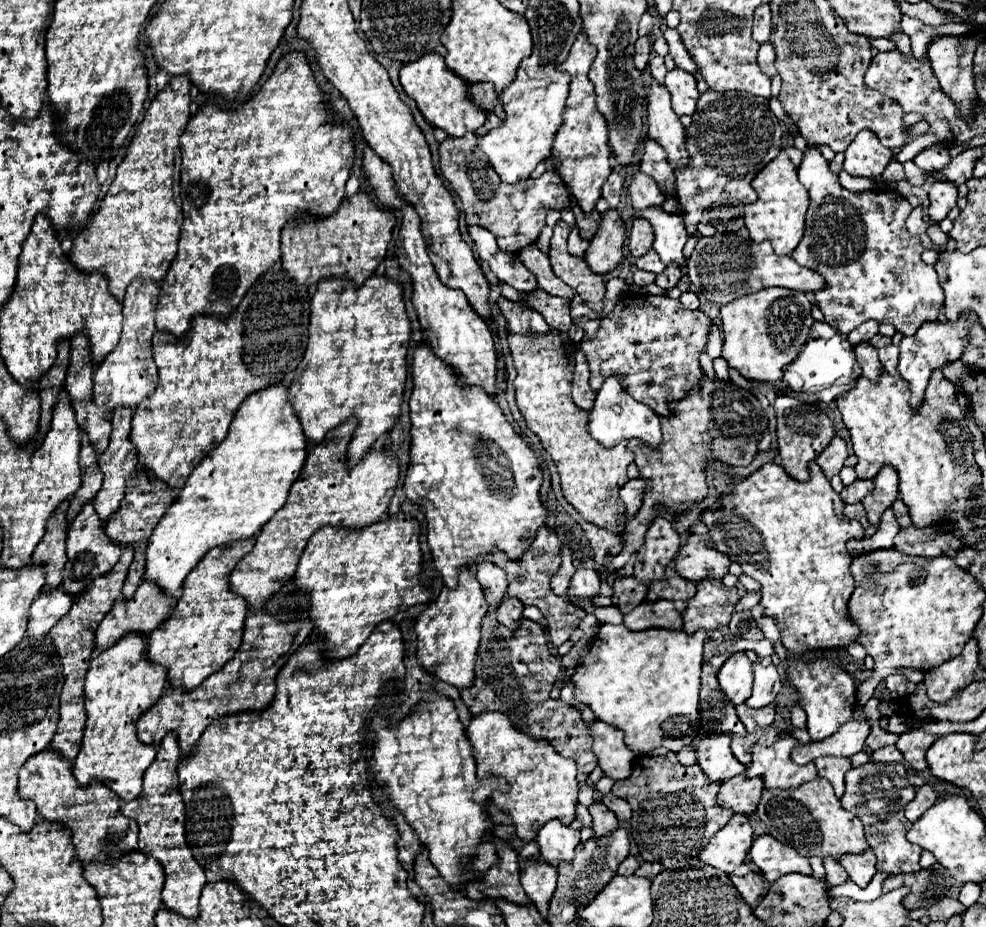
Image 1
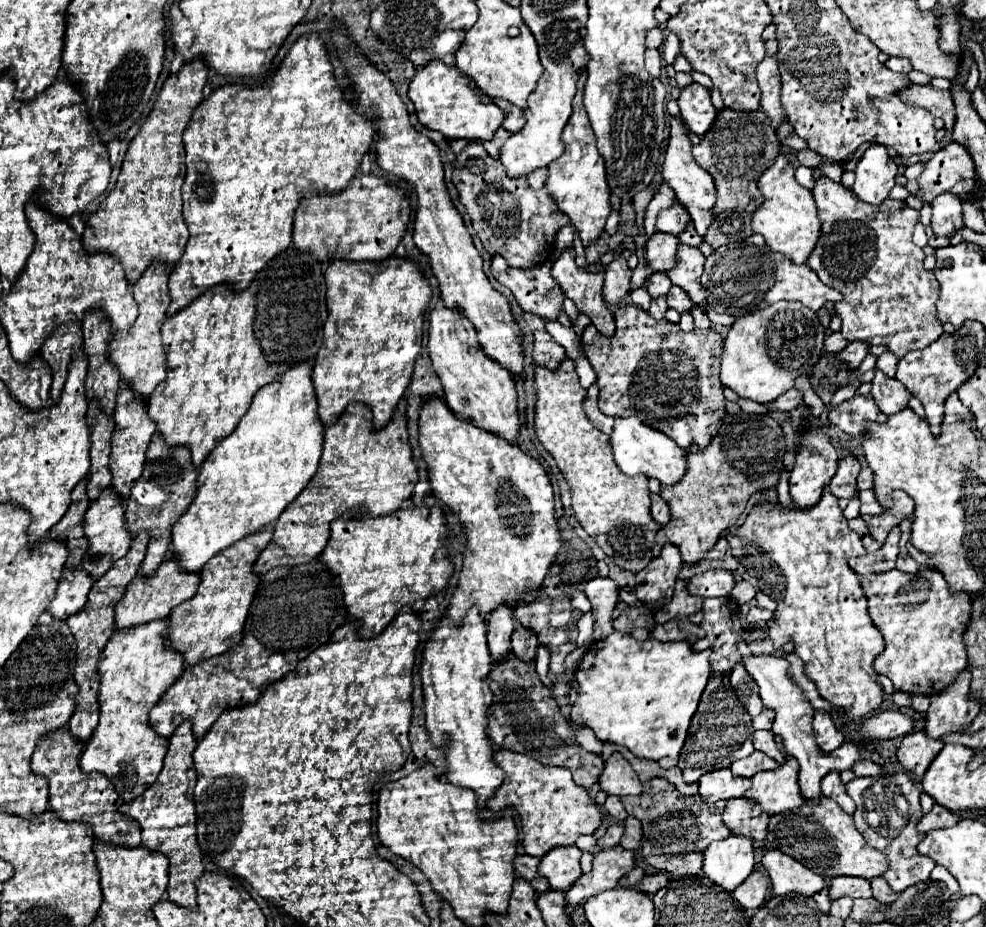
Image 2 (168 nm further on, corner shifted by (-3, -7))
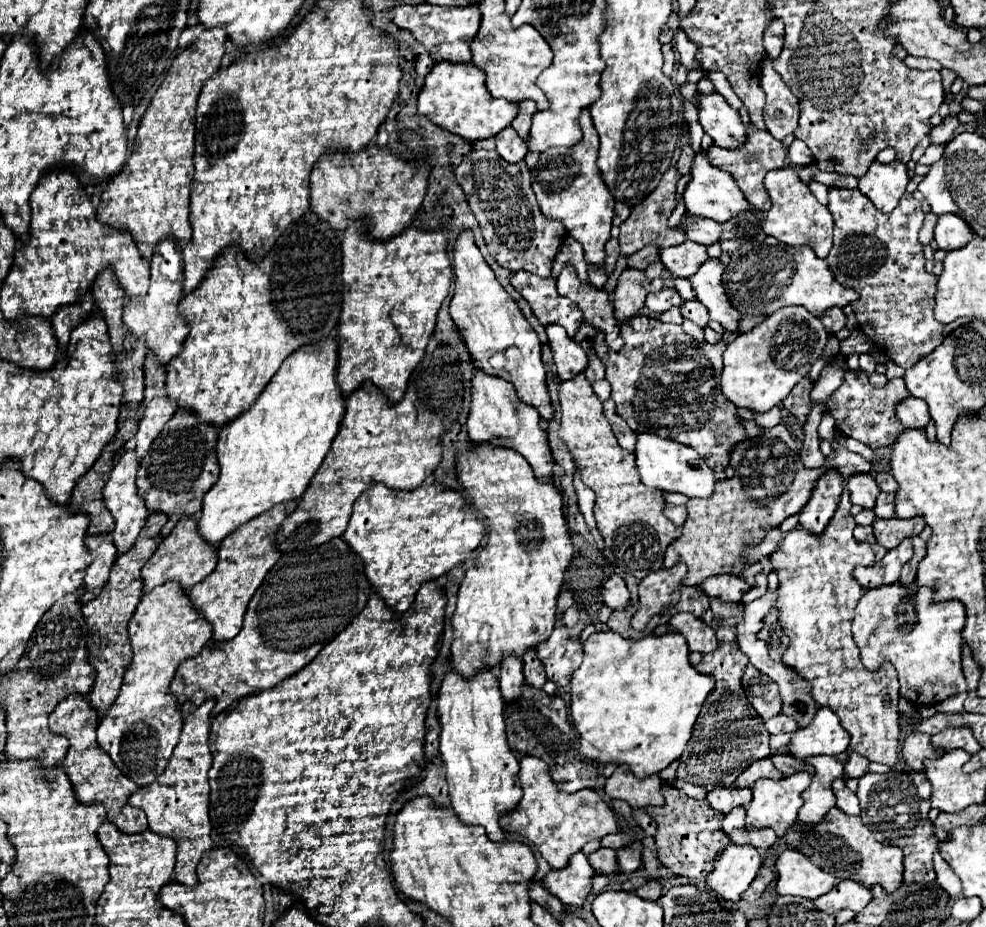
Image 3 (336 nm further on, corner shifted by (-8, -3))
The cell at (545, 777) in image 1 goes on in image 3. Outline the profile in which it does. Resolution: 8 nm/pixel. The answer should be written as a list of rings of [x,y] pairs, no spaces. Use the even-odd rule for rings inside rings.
[[[523,755],[519,759],[519,781],[523,787],[523,797],[517,807],[499,819],[503,831],[515,831],[527,837],[539,853],[547,859],[553,869],[565,867],[569,857],[583,849],[591,839],[601,839],[607,833],[617,831],[617,821],[609,805],[593,789],[579,789],[575,793],[565,793],[553,781],[551,771],[545,761]]]

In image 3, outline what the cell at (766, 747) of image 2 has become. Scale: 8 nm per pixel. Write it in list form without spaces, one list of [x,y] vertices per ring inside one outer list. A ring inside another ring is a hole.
[[[789,753],[773,755],[773,757],[771,757],[771,761],[773,761],[773,765],[775,765],[783,775],[793,775],[793,773],[797,773],[797,771],[801,771],[801,769],[813,775],[813,767],[805,765],[803,761],[795,759],[795,757],[793,757],[793,755],[789,755]]]

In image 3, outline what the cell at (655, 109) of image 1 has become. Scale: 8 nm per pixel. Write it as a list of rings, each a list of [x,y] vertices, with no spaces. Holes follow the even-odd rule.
[[[697,151],[695,159],[693,159],[693,167],[691,167],[691,181],[685,185],[685,207],[687,213],[699,215],[699,217],[709,217],[717,223],[725,223],[727,219],[731,219],[733,215],[737,215],[739,211],[747,211],[749,203],[745,201],[743,193],[739,191],[739,187],[735,185],[735,181],[731,179],[729,173],[713,167],[705,155],[705,151]]]

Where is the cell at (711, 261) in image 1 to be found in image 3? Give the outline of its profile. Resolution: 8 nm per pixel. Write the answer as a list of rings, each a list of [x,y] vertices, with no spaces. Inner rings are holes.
[[[765,237],[763,245],[757,241],[745,243],[745,247],[731,253],[731,263],[723,271],[723,287],[729,301],[733,303],[731,307],[735,307],[741,315],[769,315],[785,305],[803,305],[805,309],[809,309],[811,315],[819,317],[831,307],[845,307],[857,299],[857,293],[853,289],[847,289],[835,281],[827,263],[823,259],[817,259],[811,247],[789,247],[775,237]]]

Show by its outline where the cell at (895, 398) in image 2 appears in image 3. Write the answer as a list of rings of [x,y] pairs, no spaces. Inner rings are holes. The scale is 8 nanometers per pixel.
[[[909,395],[901,403],[897,403],[895,413],[905,427],[925,427],[931,419],[927,403],[923,399],[913,397],[913,395]]]

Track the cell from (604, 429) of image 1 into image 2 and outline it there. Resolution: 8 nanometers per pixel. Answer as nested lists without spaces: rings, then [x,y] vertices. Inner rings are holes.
[[[624,417],[614,419],[614,433],[610,437],[612,449],[614,449],[614,461],[618,463],[620,471],[628,477],[646,475],[648,479],[658,479],[662,485],[676,485],[684,477],[684,471],[688,471],[686,463],[686,451],[680,449],[672,439],[662,435],[660,431],[642,425],[636,417]]]

